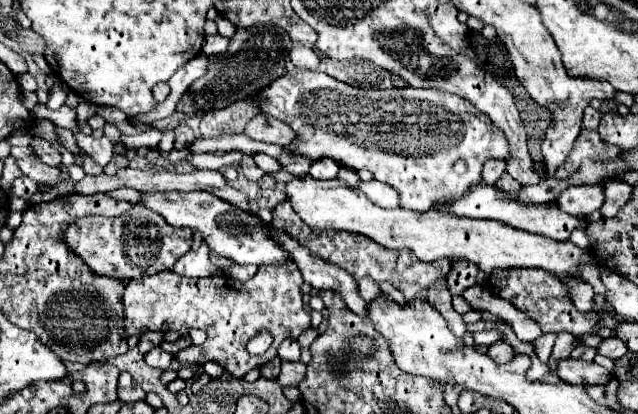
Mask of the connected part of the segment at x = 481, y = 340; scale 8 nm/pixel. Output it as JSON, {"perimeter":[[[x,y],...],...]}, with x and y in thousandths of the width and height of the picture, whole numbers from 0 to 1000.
{"perimeter":[[[760,797],[743,804],[741,816],[746,836],[768,836],[784,824],[784,807],[781,797]]]}

